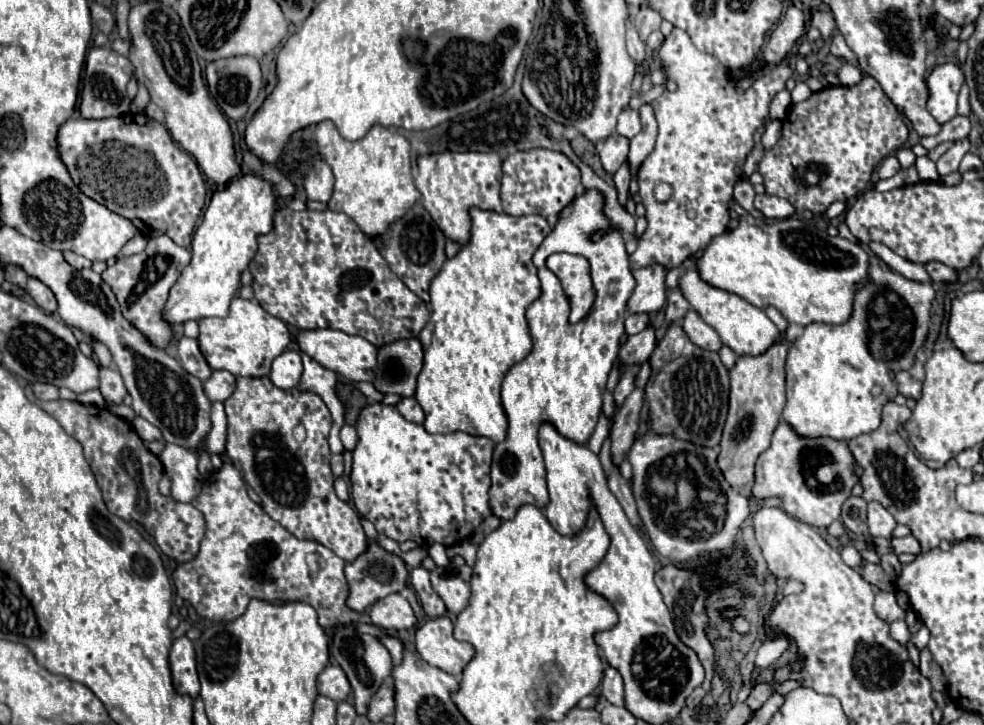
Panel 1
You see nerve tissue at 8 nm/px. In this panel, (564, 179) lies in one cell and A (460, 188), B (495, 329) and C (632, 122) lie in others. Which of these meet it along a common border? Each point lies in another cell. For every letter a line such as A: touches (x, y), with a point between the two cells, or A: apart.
A: touches (500, 185)
B: touches (529, 214)
C: apart

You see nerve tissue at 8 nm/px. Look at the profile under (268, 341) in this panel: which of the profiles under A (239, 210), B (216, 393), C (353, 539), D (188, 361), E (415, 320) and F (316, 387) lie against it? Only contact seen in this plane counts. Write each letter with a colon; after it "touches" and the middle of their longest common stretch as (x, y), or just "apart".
A: touches (221, 317)
B: touches (226, 370)
C: touches (252, 376)
D: touches (203, 355)
E: touches (272, 314)
F: apart

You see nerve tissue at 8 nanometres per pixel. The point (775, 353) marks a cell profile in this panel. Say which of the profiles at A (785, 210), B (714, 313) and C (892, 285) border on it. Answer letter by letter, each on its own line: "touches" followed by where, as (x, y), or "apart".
A: apart
B: touches (762, 352)
C: touches (784, 381)

